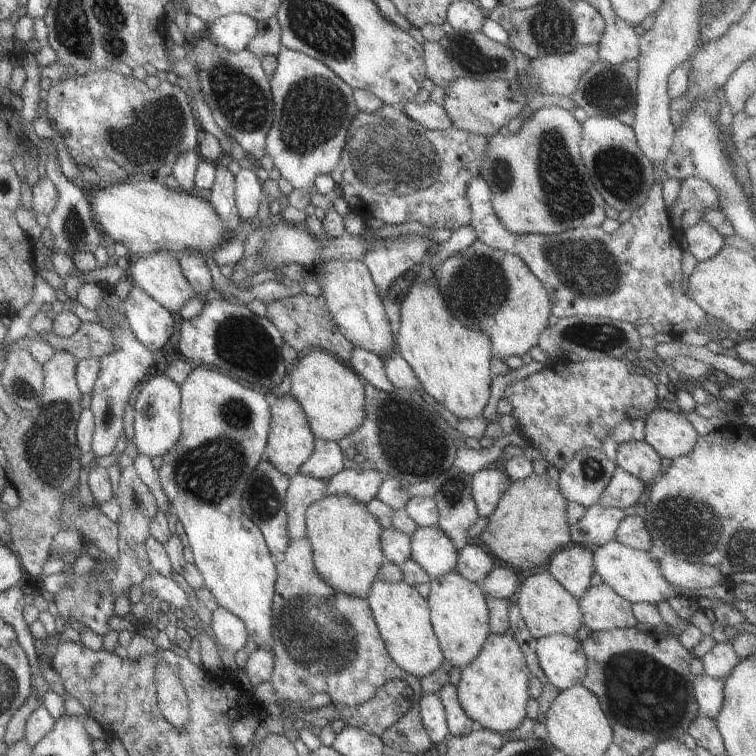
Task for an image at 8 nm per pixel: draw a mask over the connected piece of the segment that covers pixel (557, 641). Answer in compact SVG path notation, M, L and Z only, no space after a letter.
M551 634L535 639L535 658L541 674L558 691L579 683L587 670L580 640L567 635Z

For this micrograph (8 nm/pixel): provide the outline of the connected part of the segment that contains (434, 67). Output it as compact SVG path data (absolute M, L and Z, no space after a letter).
M424 41L423 45L424 55L424 74L433 85L445 90L449 86L451 80L455 78L451 64L445 57L443 48L439 46L438 42Z

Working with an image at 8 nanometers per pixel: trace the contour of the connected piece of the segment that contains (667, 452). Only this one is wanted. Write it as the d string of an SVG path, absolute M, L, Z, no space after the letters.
M656 408L645 417L643 437L660 459L673 461L693 449L698 435L683 414Z

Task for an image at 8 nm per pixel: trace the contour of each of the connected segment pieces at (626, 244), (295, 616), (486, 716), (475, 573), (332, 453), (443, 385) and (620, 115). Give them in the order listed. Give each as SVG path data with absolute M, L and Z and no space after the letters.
M475 176L475 178L471 178L471 180L465 184L465 198L467 198L467 204L469 204L469 212L471 212L469 226L473 228L477 239L480 242L483 242L485 246L503 250L504 252L507 252L507 254L513 254L513 256L521 260L521 262L527 266L527 270L529 270L529 272L533 274L533 277L537 278L537 281L541 282L541 285L544 287L545 294L548 296L549 300L550 314L555 316L557 320L559 320L559 318L567 318L569 316L583 317L585 315L591 315L593 317L605 317L614 321L623 321L632 325L635 329L637 326L641 326L641 324L648 324L653 328L655 333L663 333L669 336L670 339L681 336L681 334L685 334L685 332L689 332L689 334L706 335L708 339L704 339L705 341L717 339L723 334L723 327L716 321L709 319L705 315L705 312L703 312L699 306L693 304L690 298L687 298L684 292L681 291L679 281L684 274L680 268L682 251L679 244L680 232L673 230L673 228L671 228L671 224L669 224L668 211L666 211L662 200L662 186L659 182L656 181L653 186L645 192L645 202L643 202L637 210L633 210L631 212L631 218L619 224L619 226L617 226L611 234L606 234L600 226L565 230L565 232L551 234L551 236L537 236L537 234L509 234L509 232L505 231L503 226L497 222L497 218L495 218L495 214L493 214L493 210L491 210L491 204L489 204L491 194L489 194L489 192L491 192L491 190L489 190L489 186L487 186L487 184L485 184L485 182L477 176Z
M305 537L299 538L299 540L291 540L288 542L288 545L284 548L282 554L277 558L275 563L275 584L273 584L273 598L271 602L271 650L273 655L273 668L269 677L268 682L271 684L273 690L273 703L279 705L279 702L292 701L293 703L300 703L301 701L309 698L311 694L325 694L325 696L329 696L329 700L335 706L359 706L362 702L369 700L375 694L375 690L379 688L385 682L393 679L399 679L405 682L405 684L409 685L409 688L412 690L412 698L413 703L409 708L409 718L399 718L396 720L389 728L383 730L383 732L379 735L379 739L381 740L382 745L385 745L389 748L392 748L396 751L401 752L409 752L409 754L414 755L423 755L427 754L433 749L433 743L429 738L427 738L427 734L425 734L425 728L423 728L423 724L419 722L419 709L417 706L417 702L422 696L421 690L419 690L419 679L413 678L413 676L409 676L409 674L405 674L402 670L399 670L395 664L393 664L393 660L389 658L387 652L385 652L385 646L383 646L383 642L381 642L381 638L379 638L379 633L377 632L377 627L375 626L375 621L371 616L371 611L369 610L369 605L367 604L366 599L364 598L355 598L354 596L345 596L345 594L339 594L339 592L335 592L335 590L331 590L325 582L321 582L321 578L317 578L317 572L313 570L313 564L311 564L311 548L309 548L309 542L305 540Z
M509 632L488 634L481 650L469 664L460 668L459 681L453 688L461 712L489 732L505 734L518 728L525 718L528 696L529 670L521 650Z
M469 541L458 550L452 570L461 578L478 584L494 566L493 557L477 541Z
M315 439L313 452L296 471L307 478L323 480L337 474L344 466L343 454L336 441Z
M431 279L415 280L398 306L399 330L394 335L394 350L415 374L419 386L457 420L482 417L492 381L489 338L449 316L445 300Z
M627 60L611 66L597 62L585 70L577 80L575 90L569 95L575 108L583 109L586 115L611 117L625 126L630 126L636 104L636 73L635 60Z

